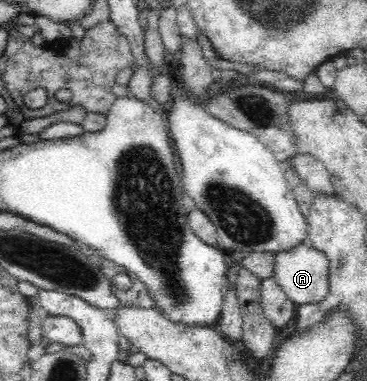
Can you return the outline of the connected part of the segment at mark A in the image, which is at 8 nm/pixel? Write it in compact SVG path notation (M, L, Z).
M302 244L294 251L275 254L273 263L274 280L290 299L290 302L302 306L319 303L327 297L329 293L329 261L323 253L311 245Z

